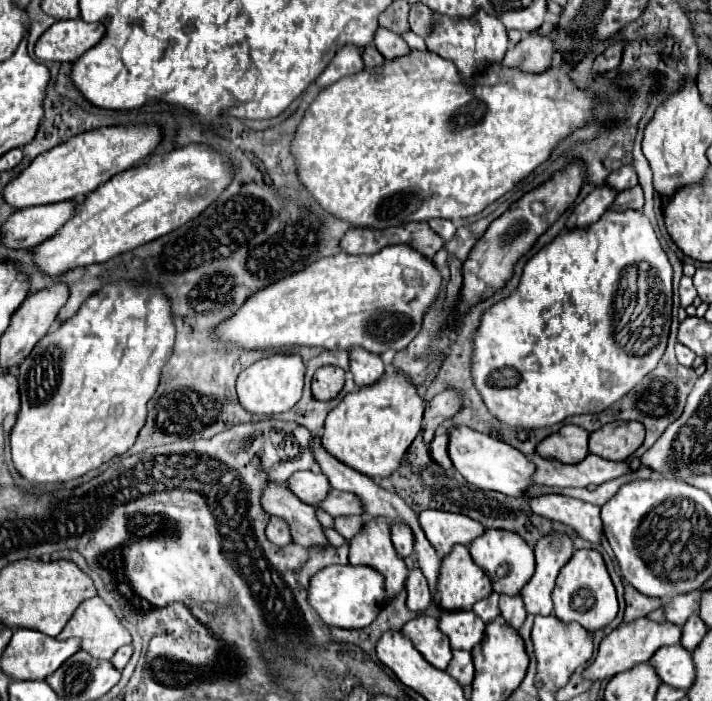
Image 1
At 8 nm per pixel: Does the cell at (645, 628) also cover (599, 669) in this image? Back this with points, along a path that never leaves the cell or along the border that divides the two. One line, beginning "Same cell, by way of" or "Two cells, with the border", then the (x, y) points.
Same cell, by way of (625, 654)

